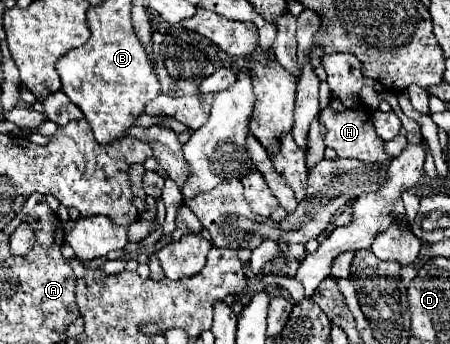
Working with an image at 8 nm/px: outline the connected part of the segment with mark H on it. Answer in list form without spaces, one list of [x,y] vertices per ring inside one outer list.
[[[333,53],[321,59],[321,65],[327,71],[327,83],[331,89],[331,101],[319,113],[319,123],[325,127],[325,147],[331,147],[341,157],[353,157],[365,163],[389,163],[389,155],[385,153],[385,141],[377,135],[371,113],[367,105],[359,99],[359,91],[365,85],[365,77],[361,75],[361,63],[355,55],[349,53]]]

